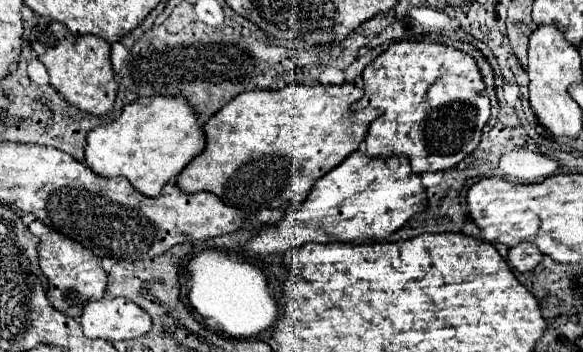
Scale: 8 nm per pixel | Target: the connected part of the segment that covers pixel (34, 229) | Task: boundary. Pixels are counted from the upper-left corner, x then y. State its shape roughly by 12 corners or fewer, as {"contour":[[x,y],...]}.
{"contour":[[40,221],[40,269],[48,301],[68,317],[102,299],[100,257]]}

